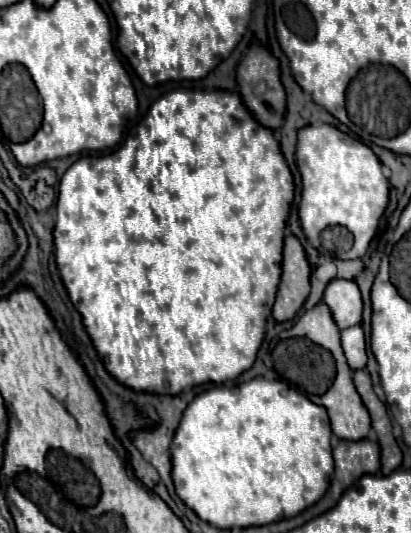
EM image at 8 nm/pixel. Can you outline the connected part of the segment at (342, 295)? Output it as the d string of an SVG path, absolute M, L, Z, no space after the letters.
M342 278L332 280L326 286L322 302L330 306L332 316L340 328L360 324L364 304L362 304L360 288L354 280L342 280Z

